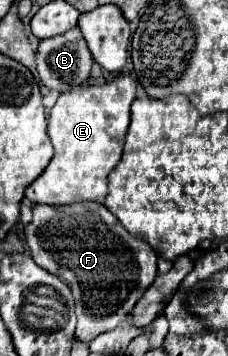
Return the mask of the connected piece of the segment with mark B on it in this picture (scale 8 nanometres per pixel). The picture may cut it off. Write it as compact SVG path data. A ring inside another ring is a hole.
M71 28L69 32L61 34L61 36L41 40L37 54L35 54L35 62L37 62L37 72L39 72L41 82L49 90L55 90L59 94L69 92L75 86L81 86L89 78L89 72L93 66L91 52L87 52L87 44L83 44L83 36L81 36L79 28Z

